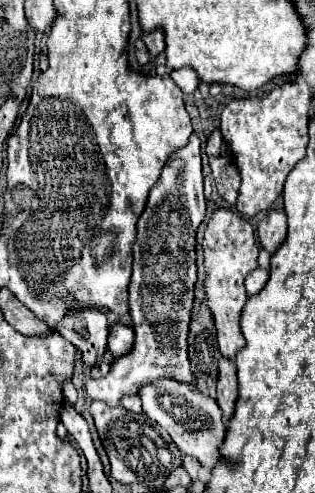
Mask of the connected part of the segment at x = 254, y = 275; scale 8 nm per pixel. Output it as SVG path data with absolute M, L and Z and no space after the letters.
M255 268L255 270L251 270L251 272L247 274L247 278L245 278L247 294L249 294L249 296L257 294L257 292L267 284L267 280L269 280L269 270L267 270L267 268Z

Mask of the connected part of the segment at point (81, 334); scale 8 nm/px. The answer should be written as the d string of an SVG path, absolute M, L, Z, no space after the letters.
M73 306L59 322L59 332L81 352L87 366L93 366L105 354L109 322L107 316L95 308Z

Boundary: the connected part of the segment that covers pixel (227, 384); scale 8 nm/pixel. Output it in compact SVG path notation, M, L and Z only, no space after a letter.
M219 358L219 376L217 376L217 404L223 412L223 420L231 418L237 400L237 378L235 364L229 358Z

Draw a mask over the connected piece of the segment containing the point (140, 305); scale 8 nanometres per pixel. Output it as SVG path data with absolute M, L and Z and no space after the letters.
M193 132L189 144L179 148L165 162L159 180L149 190L149 200L137 222L137 240L133 244L133 276L129 282L129 314L135 342L129 354L111 362L105 378L85 382L91 400L119 404L123 394L137 394L143 382L167 376L193 386L187 362L187 326L193 306L193 288L197 280L195 232L205 218L201 140Z

